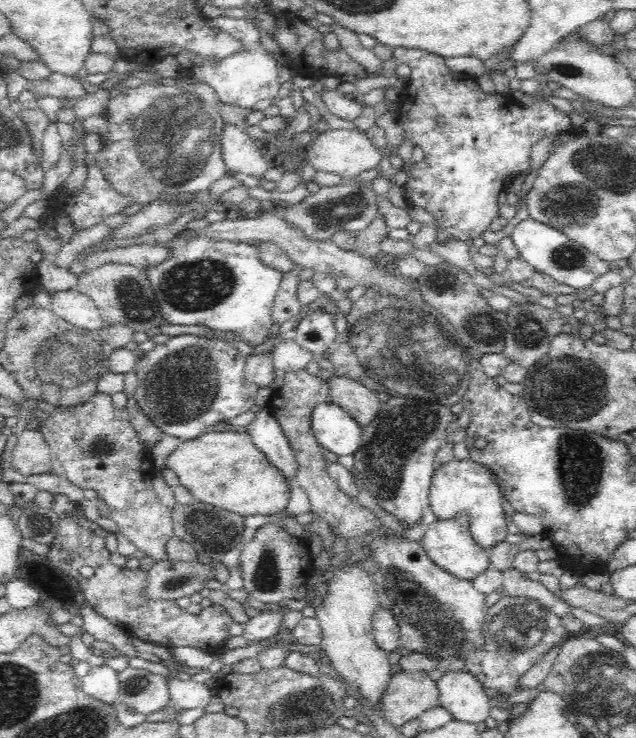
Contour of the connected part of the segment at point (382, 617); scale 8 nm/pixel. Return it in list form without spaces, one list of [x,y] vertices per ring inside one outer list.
[[[379,604],[373,613],[372,632],[375,643],[386,653],[400,648],[398,620],[393,612]]]

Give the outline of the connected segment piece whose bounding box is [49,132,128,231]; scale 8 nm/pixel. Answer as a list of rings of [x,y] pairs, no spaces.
[[[89,132],[86,138],[84,138],[84,148],[86,148],[86,164],[88,167],[88,180],[85,184],[83,191],[70,193],[64,191],[63,188],[58,189],[57,195],[51,200],[49,205],[50,213],[65,213],[70,217],[70,220],[74,223],[75,230],[84,230],[84,228],[90,228],[95,224],[102,223],[106,216],[114,216],[118,214],[128,206],[128,199],[124,195],[114,190],[114,187],[110,186],[110,183],[106,181],[106,177],[102,175],[102,171],[98,169],[98,165],[94,163],[94,156],[98,154],[100,150],[101,136]]]

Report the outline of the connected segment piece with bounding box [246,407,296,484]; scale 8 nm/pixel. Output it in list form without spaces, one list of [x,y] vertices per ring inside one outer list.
[[[269,407],[257,409],[254,418],[246,432],[250,435],[252,442],[266,455],[266,459],[282,471],[286,481],[294,483],[296,473],[296,462],[290,443],[281,429],[280,423],[271,413]]]

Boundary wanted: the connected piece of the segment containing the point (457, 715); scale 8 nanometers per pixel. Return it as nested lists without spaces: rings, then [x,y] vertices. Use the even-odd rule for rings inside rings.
[[[466,667],[447,671],[437,680],[439,688],[439,706],[449,710],[454,719],[462,722],[486,722],[490,718],[489,696],[483,684]]]

